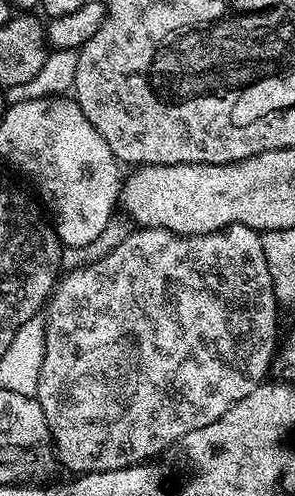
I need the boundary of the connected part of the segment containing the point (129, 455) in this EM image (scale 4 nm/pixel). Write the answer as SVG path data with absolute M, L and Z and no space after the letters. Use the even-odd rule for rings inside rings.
M229 224L225 228L218 230L218 232L207 232L198 236L180 236L174 232L168 232L165 228L138 227L136 230L131 231L128 238L123 242L119 242L119 246L116 246L107 255L98 260L93 260L89 264L85 264L82 268L66 271L58 279L53 289L53 294L47 301L47 311L43 316L45 321L45 353L43 354L43 370L39 378L39 390L35 398L41 404L43 414L47 418L49 435L52 443L55 445L55 452L61 455L62 462L73 471L73 474L110 472L120 468L130 468L133 464L144 464L152 461L154 459L152 456L159 455L164 448L169 448L172 444L174 447L184 436L191 434L191 430L199 430L199 426L211 426L211 422L215 422L215 418L223 418L223 414L227 414L227 410L231 410L231 406L235 406L235 402L247 398L247 394L251 394L251 390L255 390L255 386L262 384L266 377L268 377L265 375L268 374L269 368L271 372L271 365L274 363L275 353L279 348L279 340L277 344L277 312L279 312L279 305L273 293L271 271L269 271L267 260L264 257L261 237L262 233L256 232L254 228L248 228L242 224Z

